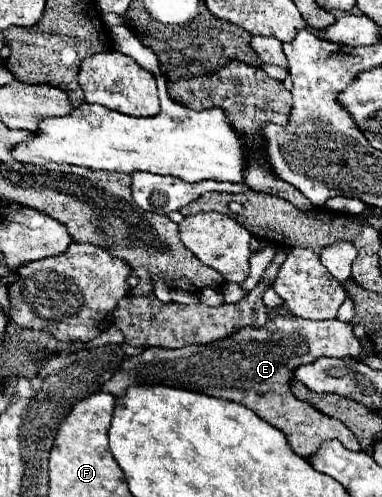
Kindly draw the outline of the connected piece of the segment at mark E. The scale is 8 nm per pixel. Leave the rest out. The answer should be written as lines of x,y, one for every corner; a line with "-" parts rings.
275,314
263,328
241,328
225,340
205,346
183,348
145,348
137,356
129,356
113,372
111,380
101,386
103,392
123,396
129,386
177,386
207,396
225,398
251,408
259,418
287,434
291,448
303,456
313,456
327,440
337,438
345,448
359,452
355,434
343,422
321,414
307,402
299,402
291,390
291,370
301,364
315,362
321,356
357,358
359,340
355,338
353,324
341,320
305,320
289,314

